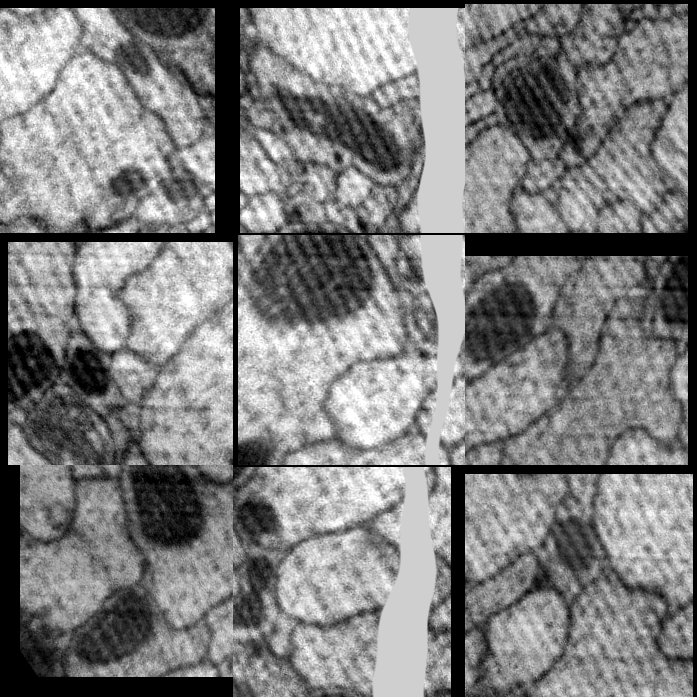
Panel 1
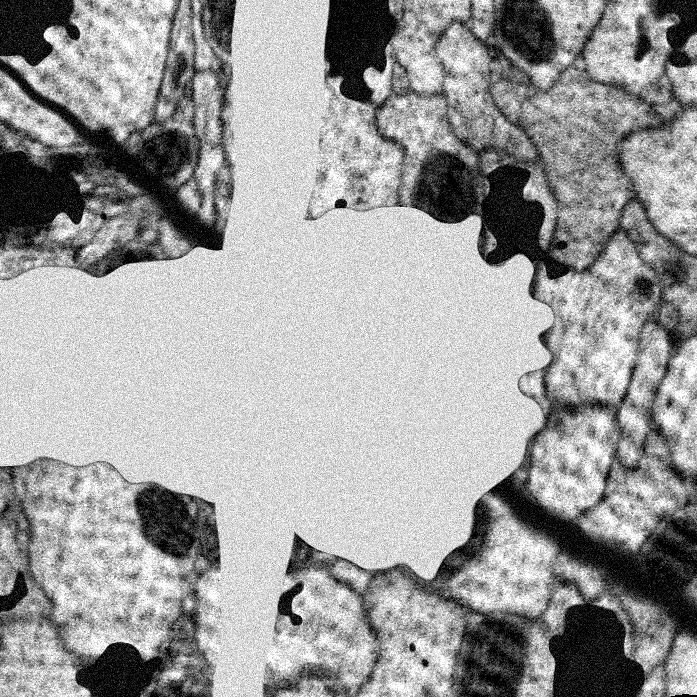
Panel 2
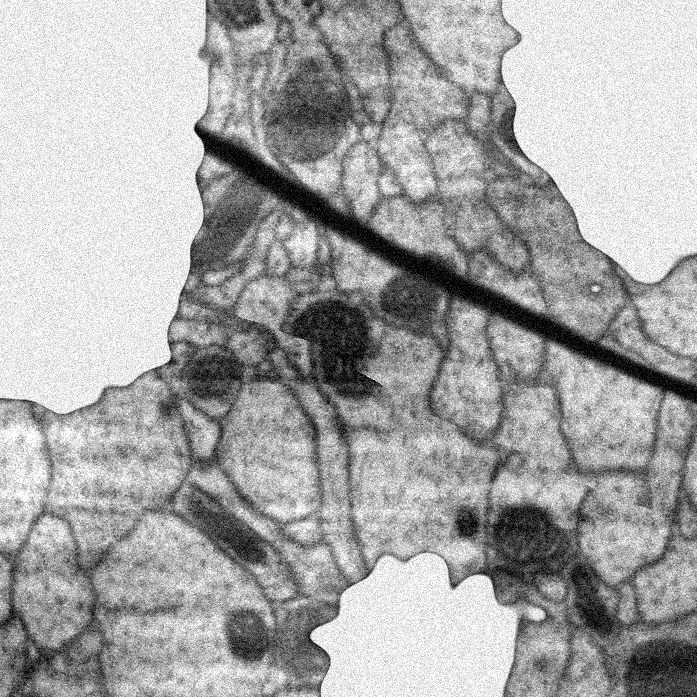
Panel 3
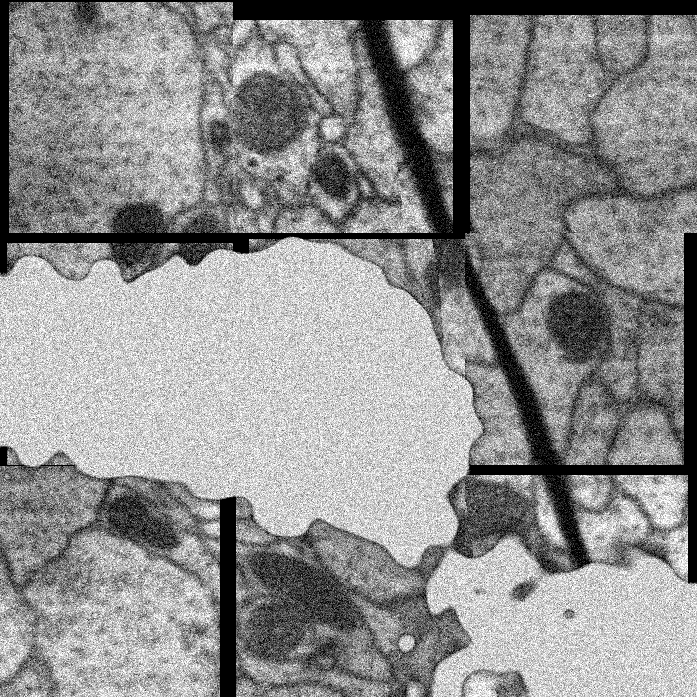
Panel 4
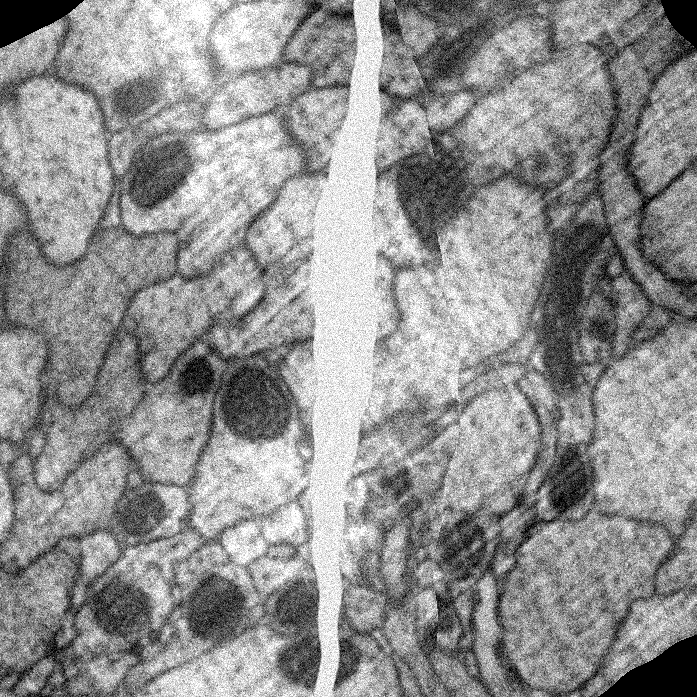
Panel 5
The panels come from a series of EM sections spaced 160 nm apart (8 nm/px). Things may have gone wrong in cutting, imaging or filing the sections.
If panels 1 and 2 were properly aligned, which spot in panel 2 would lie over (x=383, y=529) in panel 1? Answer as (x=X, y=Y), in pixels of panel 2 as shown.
(x=562, y=381)

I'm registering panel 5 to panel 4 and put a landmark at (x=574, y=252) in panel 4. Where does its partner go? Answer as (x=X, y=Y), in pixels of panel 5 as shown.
(x=93, y=227)

